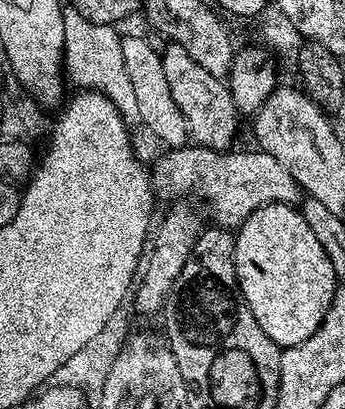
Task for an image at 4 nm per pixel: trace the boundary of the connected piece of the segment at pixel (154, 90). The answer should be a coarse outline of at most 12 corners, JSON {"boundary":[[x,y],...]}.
{"boundary":[[121,37],[137,117],[168,148],[187,122],[166,84],[162,54]]}

